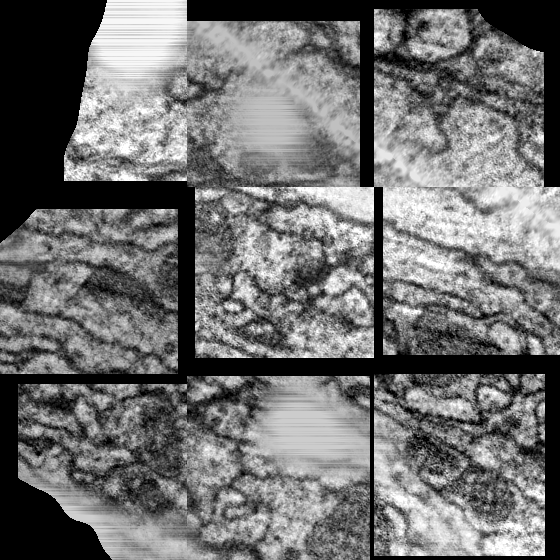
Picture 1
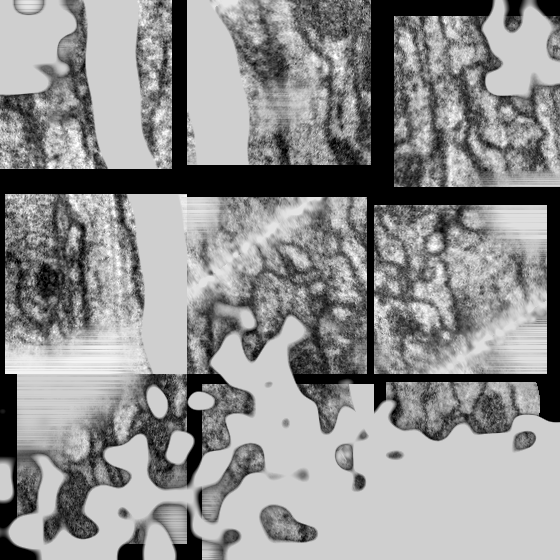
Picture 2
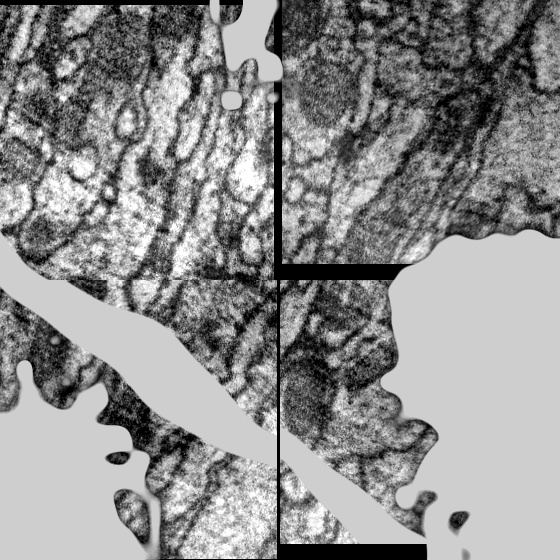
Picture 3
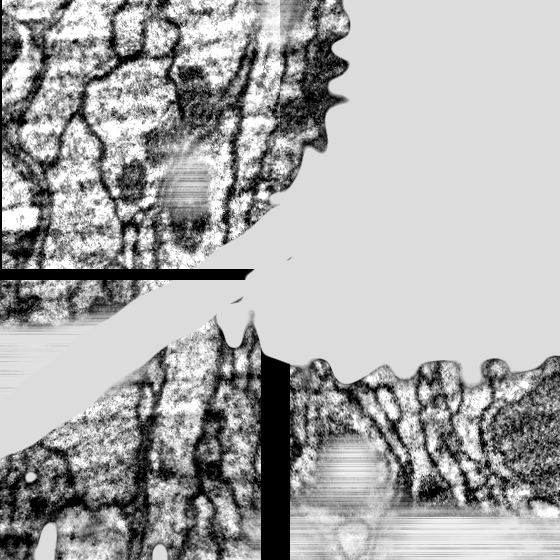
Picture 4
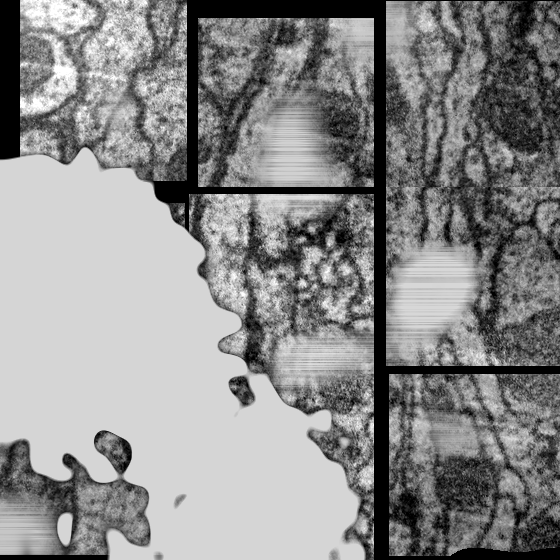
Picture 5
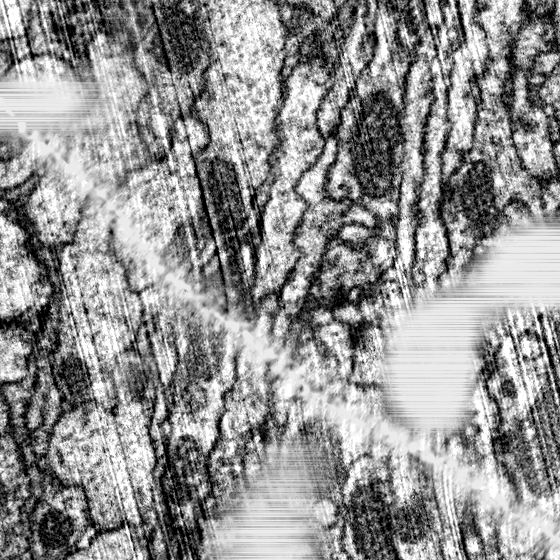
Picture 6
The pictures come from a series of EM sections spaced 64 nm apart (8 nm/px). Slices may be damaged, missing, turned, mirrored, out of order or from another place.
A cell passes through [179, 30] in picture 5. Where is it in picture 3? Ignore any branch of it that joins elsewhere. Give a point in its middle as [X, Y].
[369, 414]

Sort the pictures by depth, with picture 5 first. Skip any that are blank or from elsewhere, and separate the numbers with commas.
5, 1, 2, 4, 6, 3

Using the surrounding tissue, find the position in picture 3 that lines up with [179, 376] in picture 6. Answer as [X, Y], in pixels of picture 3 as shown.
[414, 227]

